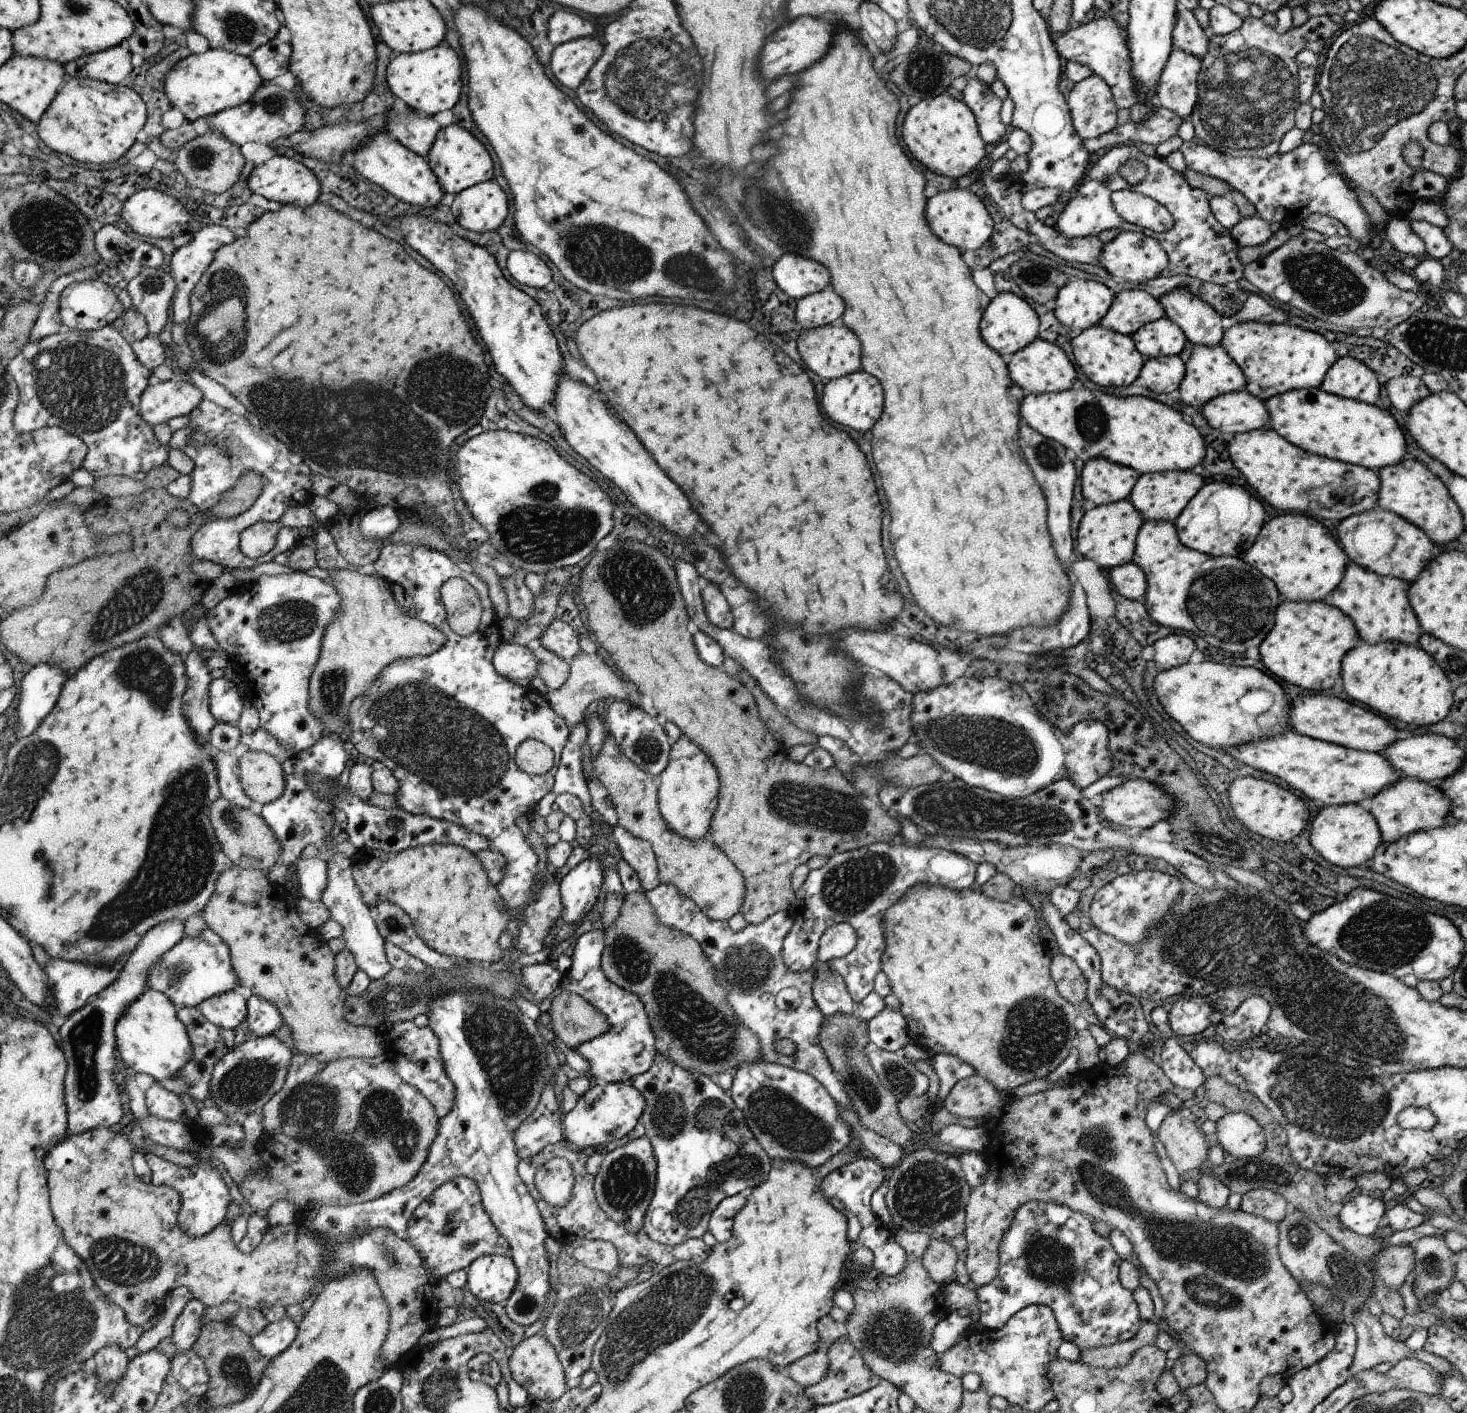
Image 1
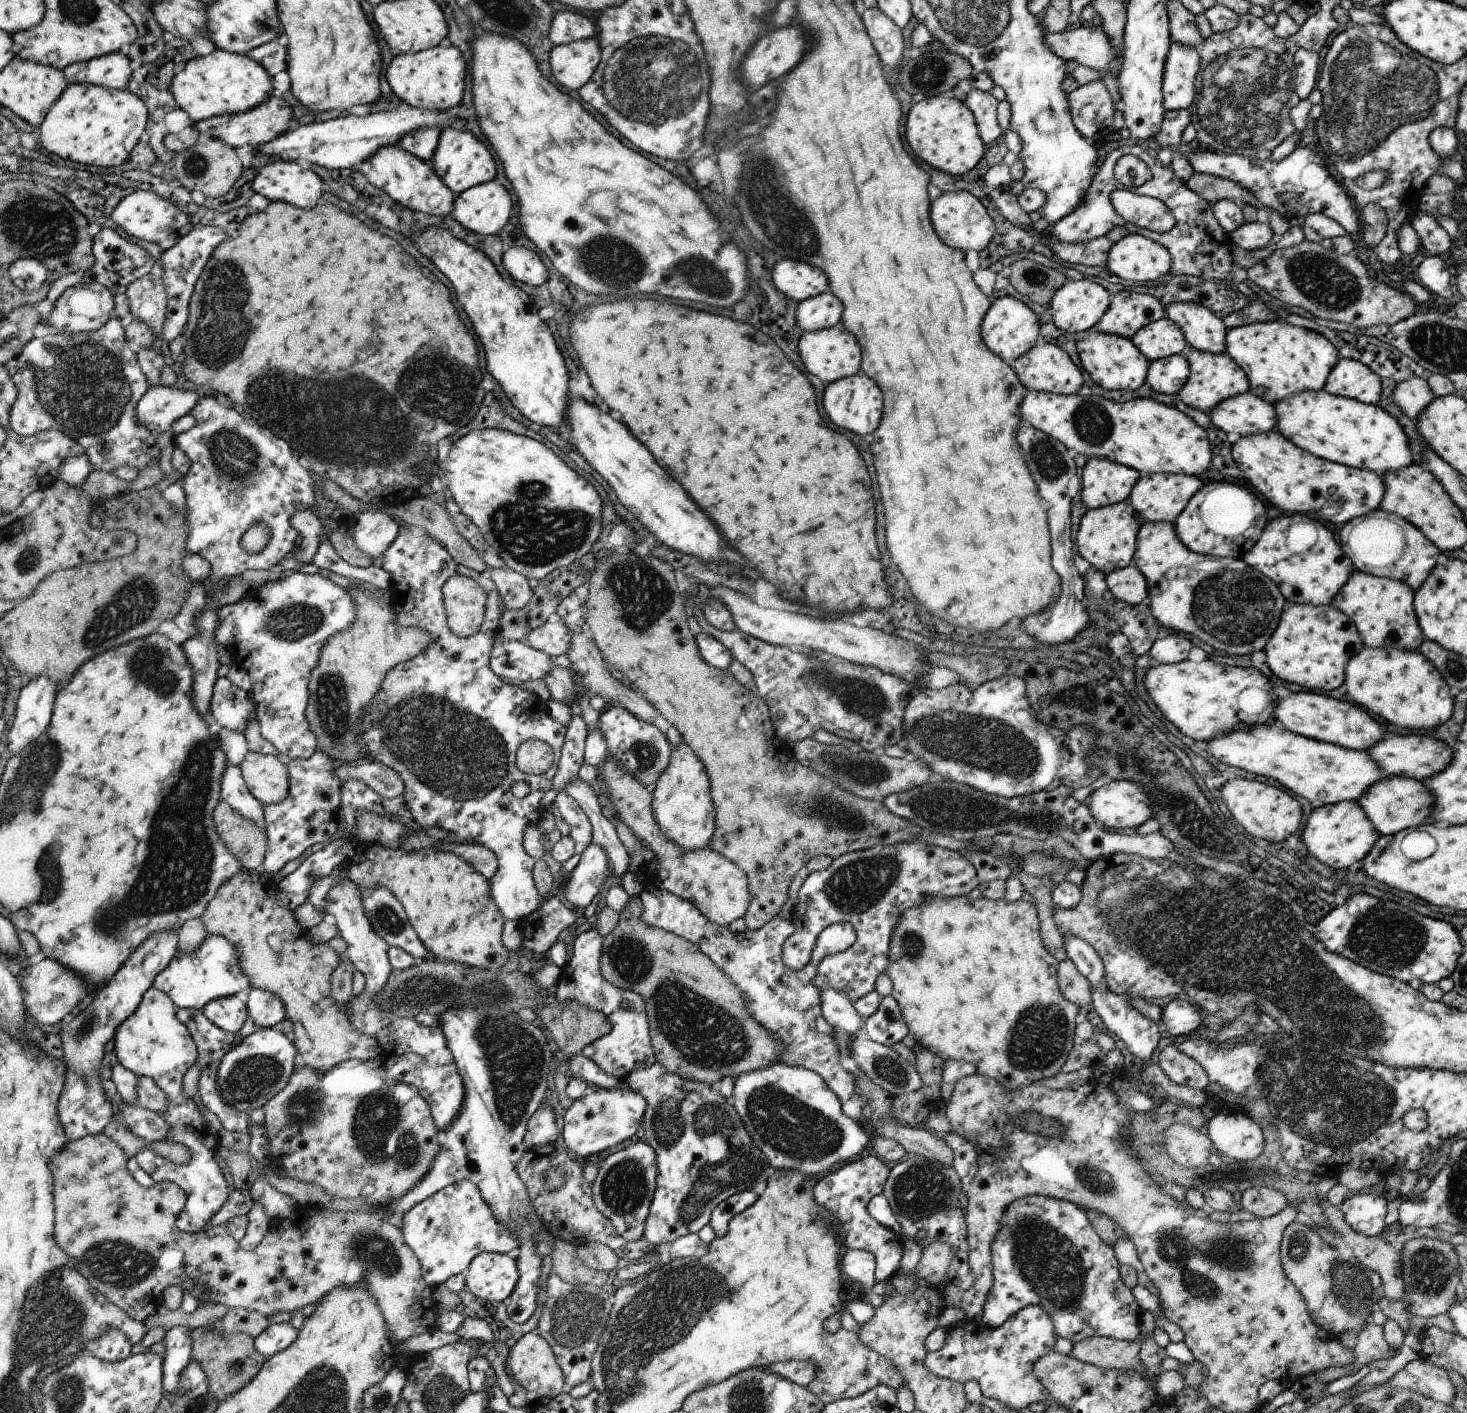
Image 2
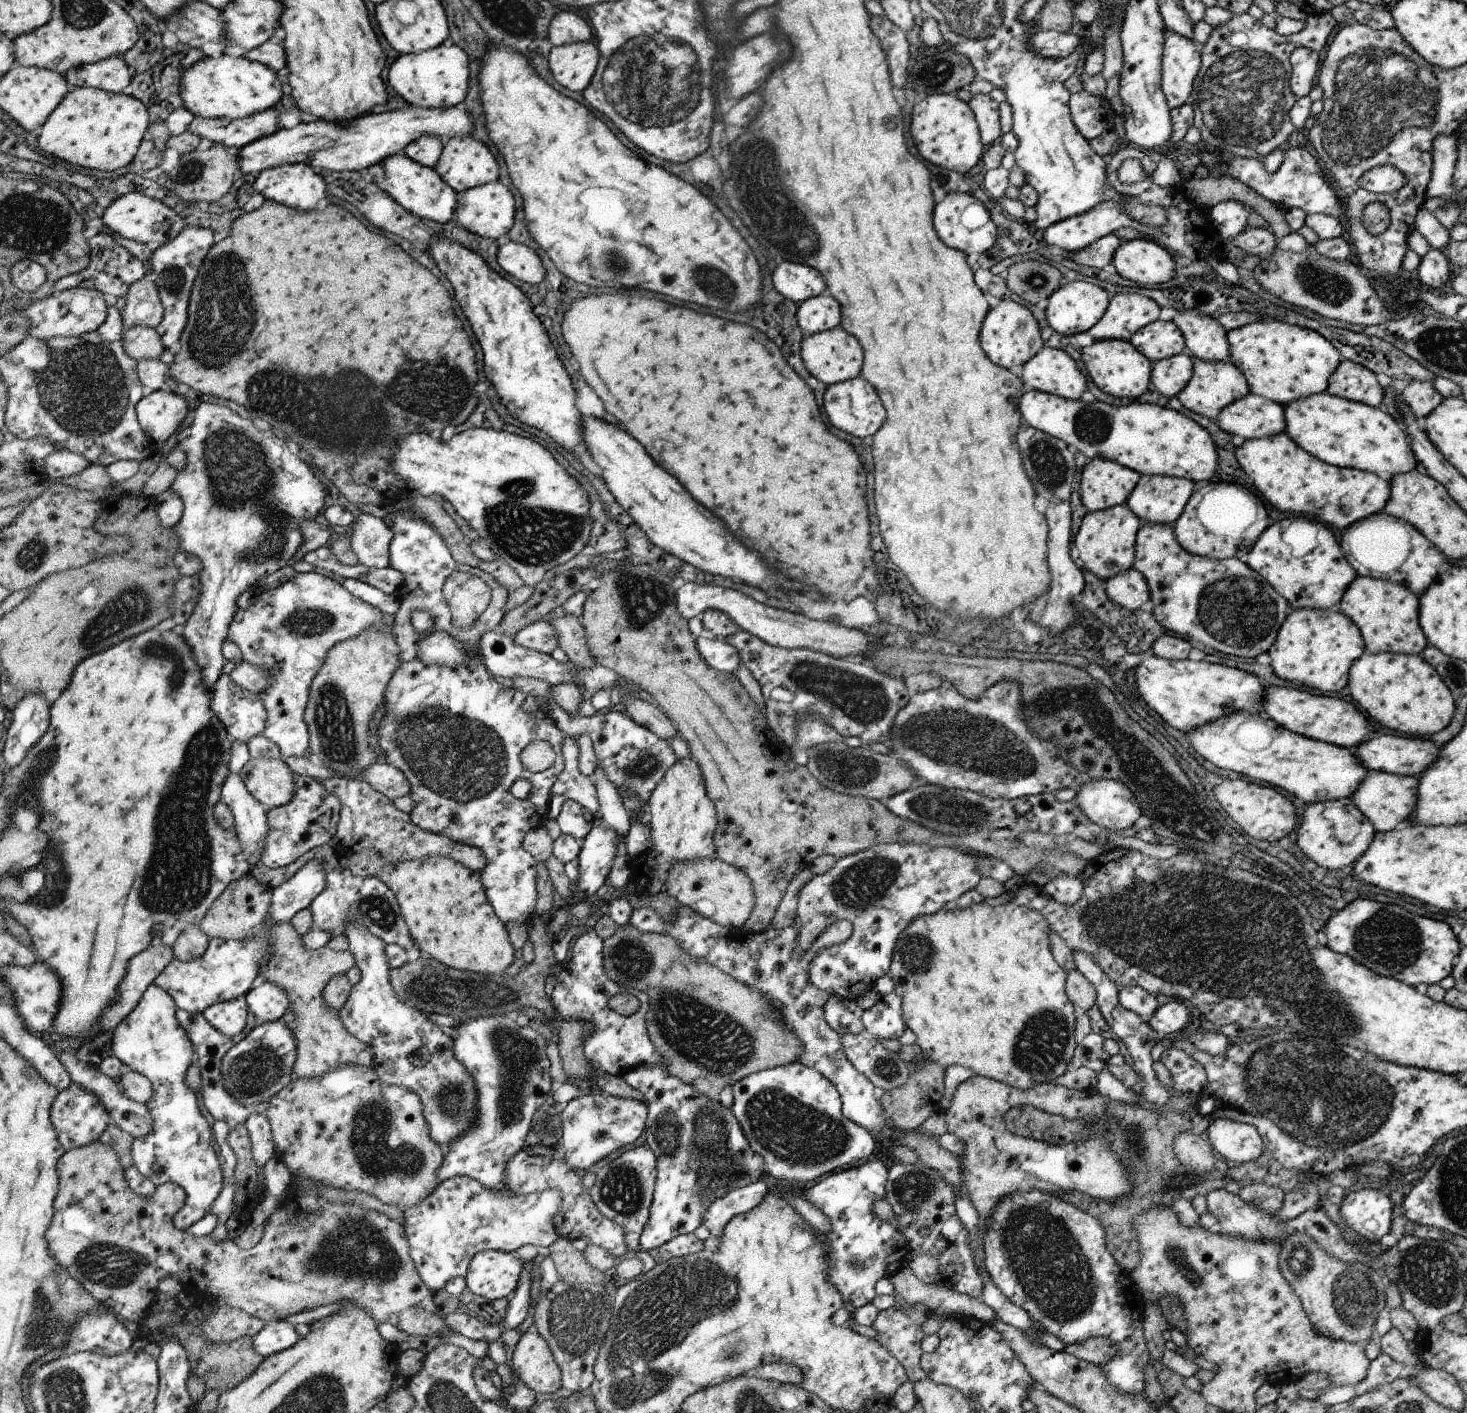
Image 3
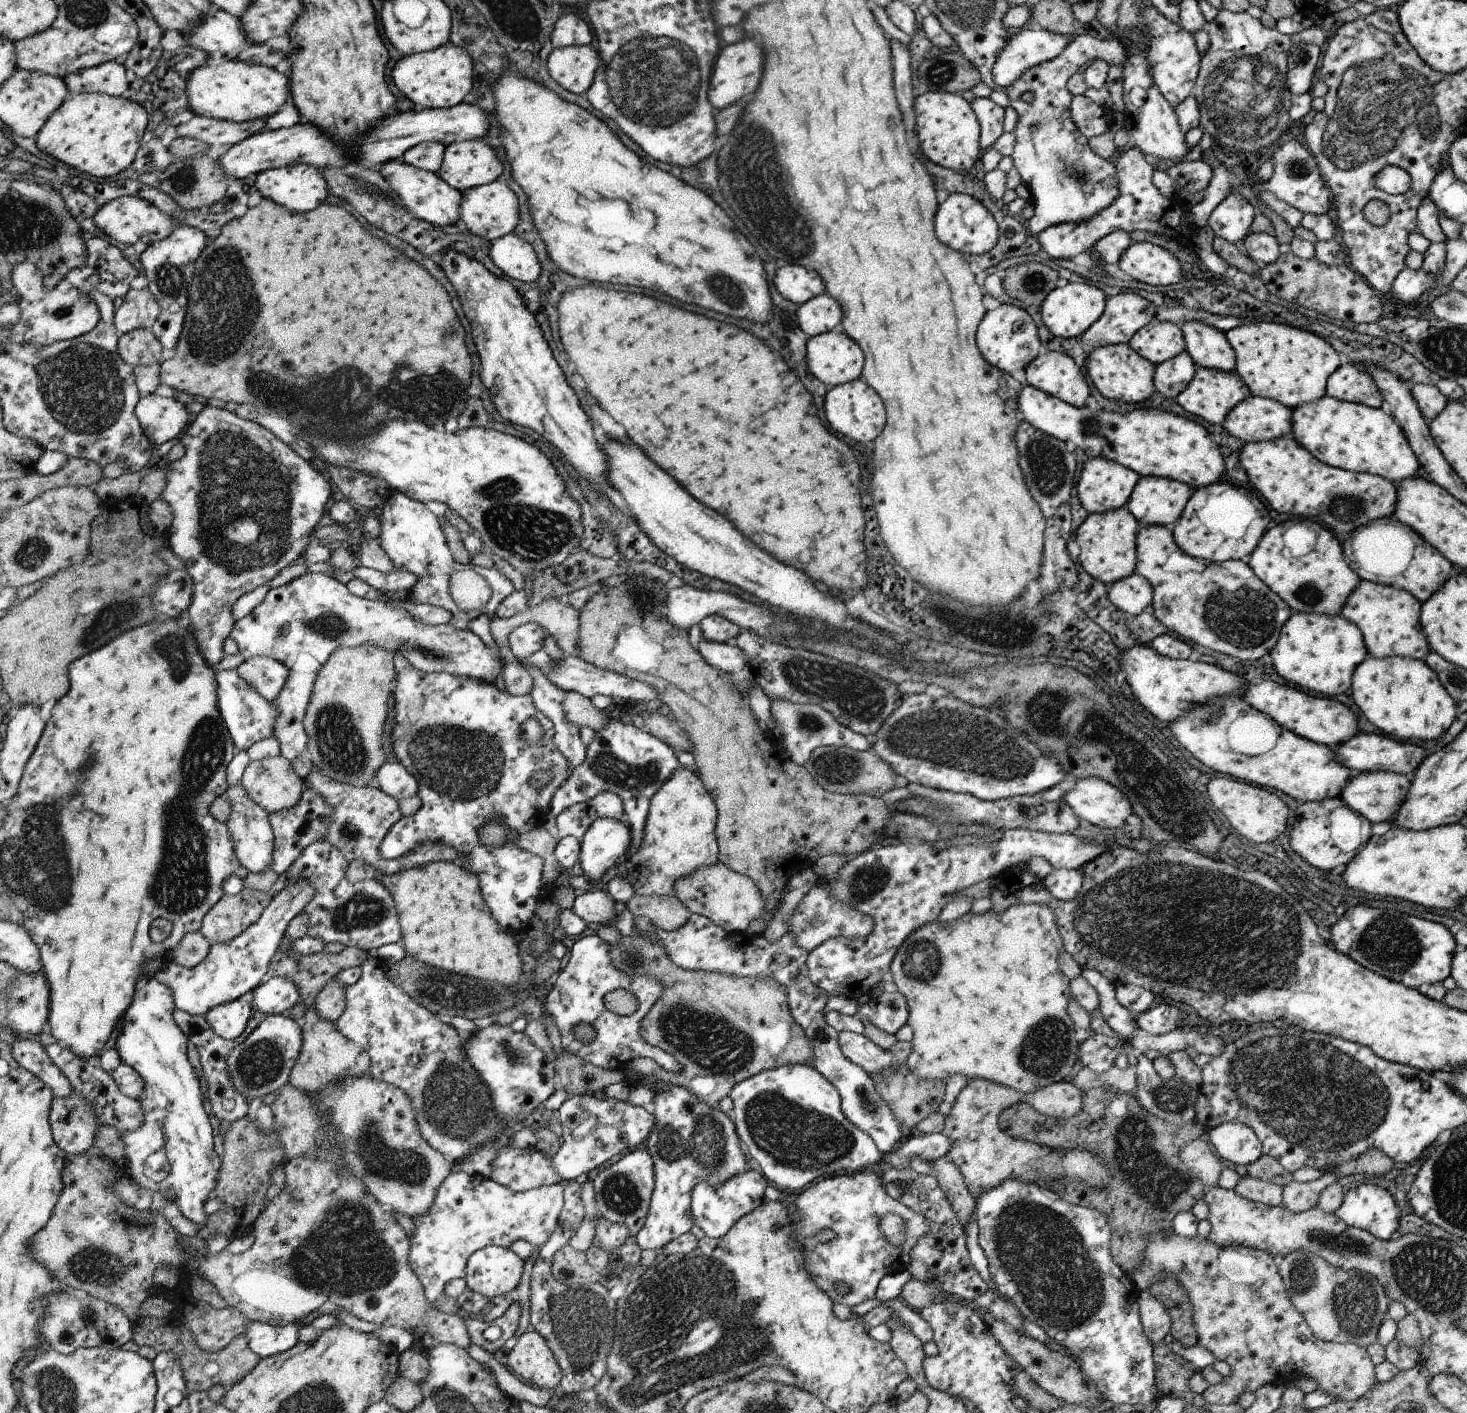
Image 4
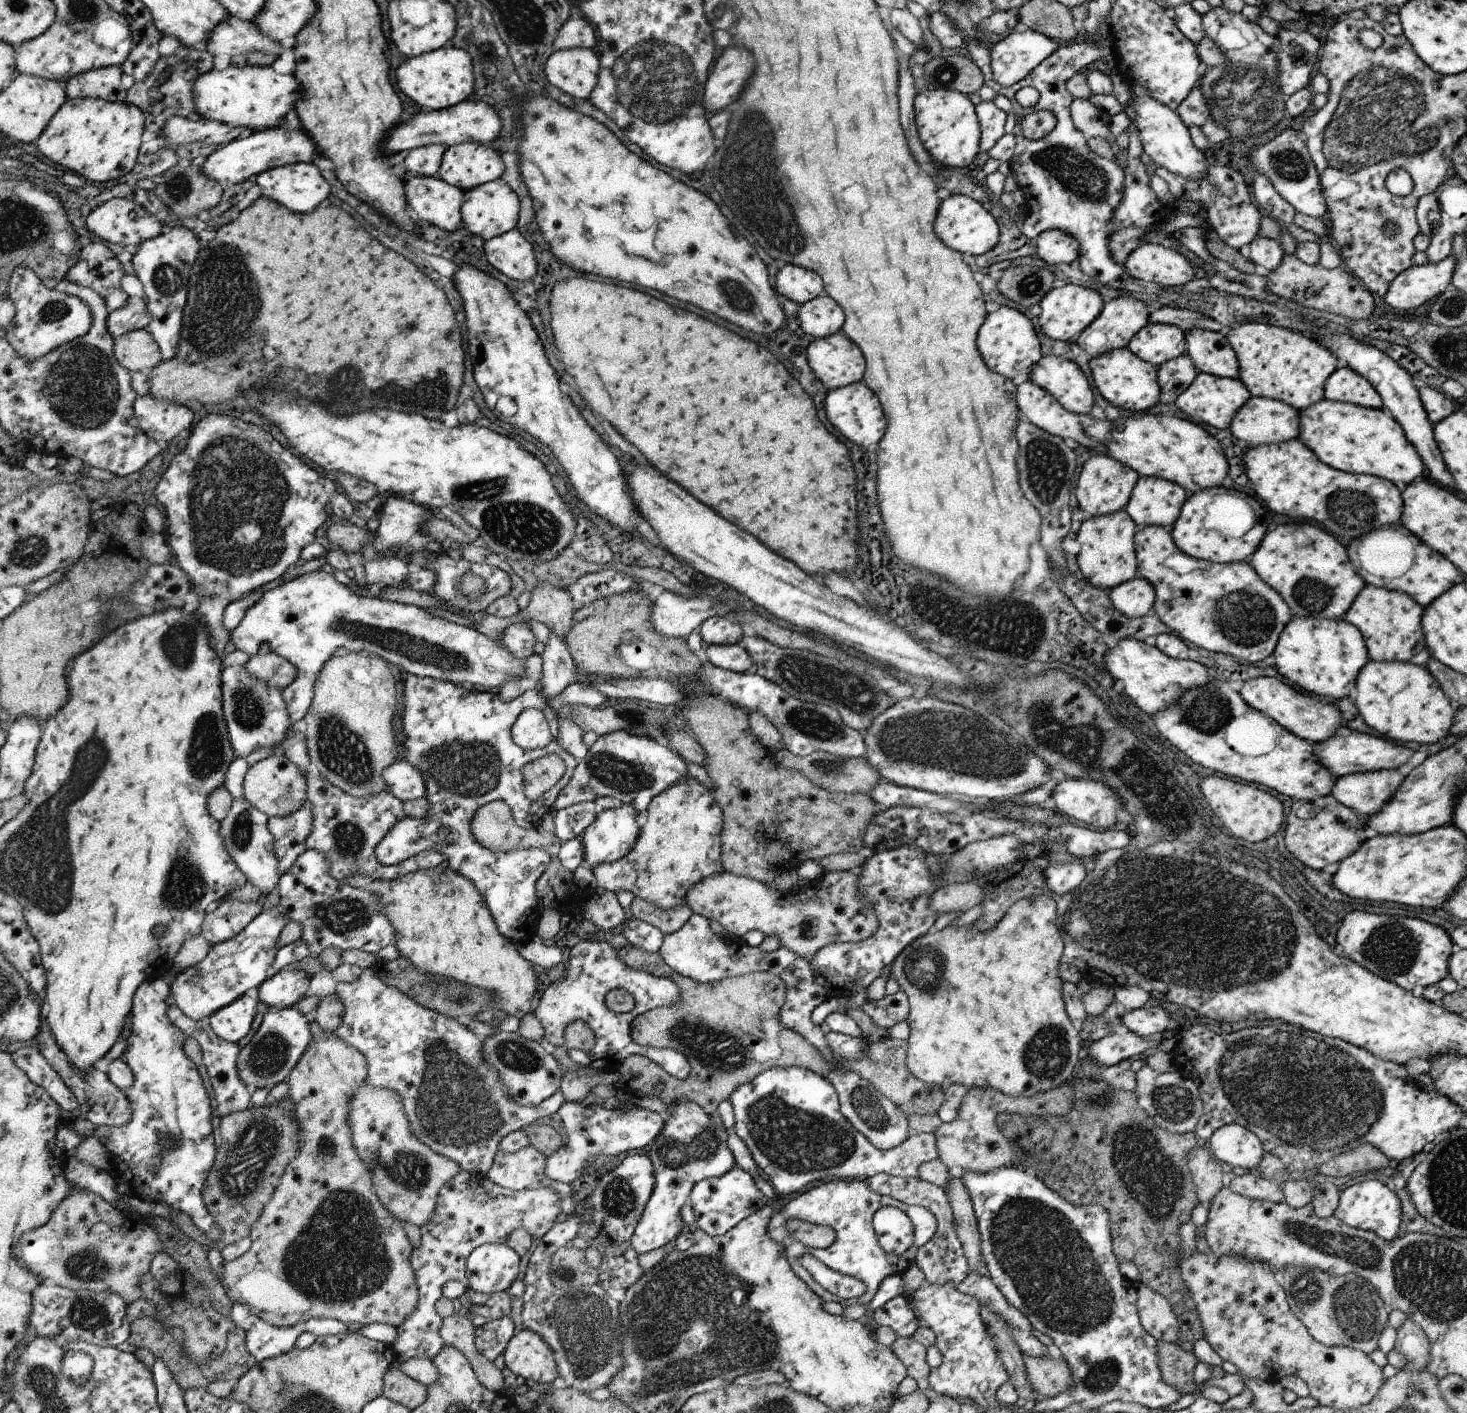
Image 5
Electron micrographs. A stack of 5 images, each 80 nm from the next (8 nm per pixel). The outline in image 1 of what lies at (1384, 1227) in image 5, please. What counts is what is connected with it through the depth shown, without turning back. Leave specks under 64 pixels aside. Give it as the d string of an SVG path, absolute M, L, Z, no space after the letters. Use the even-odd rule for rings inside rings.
M1356 1194L1343 1204L1338 1218L1347 1229L1370 1239L1386 1210L1388 1208L1382 1201L1369 1195Z

